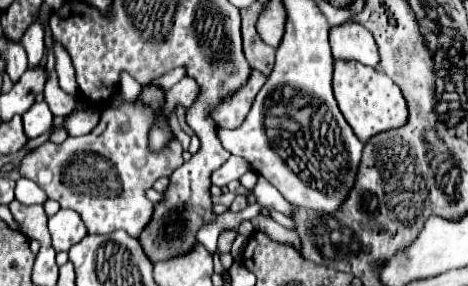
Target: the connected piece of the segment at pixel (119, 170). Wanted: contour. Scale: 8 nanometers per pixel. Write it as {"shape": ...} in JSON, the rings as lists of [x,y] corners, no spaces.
{"shape":[[[136,103],[136,107],[122,105],[118,109],[104,109],[98,125],[78,137],[68,137],[64,143],[56,145],[52,141],[42,143],[40,147],[32,149],[22,163],[18,165],[20,177],[32,179],[46,195],[48,199],[54,199],[60,203],[62,209],[74,209],[84,217],[84,225],[88,233],[112,233],[116,229],[124,229],[130,235],[138,237],[140,231],[146,227],[146,223],[152,217],[152,201],[146,199],[144,191],[154,185],[158,177],[168,177],[174,169],[178,169],[182,161],[182,145],[178,141],[170,143],[160,153],[150,153],[148,143],[148,127],[152,125],[152,113],[148,107],[142,107]]]}

